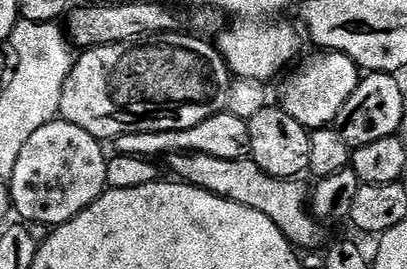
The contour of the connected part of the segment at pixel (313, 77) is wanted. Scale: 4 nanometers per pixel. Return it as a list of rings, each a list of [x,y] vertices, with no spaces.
[[[321,51],[313,53],[309,60],[286,81],[281,87],[280,106],[299,125],[310,129],[320,129],[330,126],[341,114],[343,105],[355,93],[355,89],[360,85],[363,72],[351,57],[347,57],[338,51]]]

